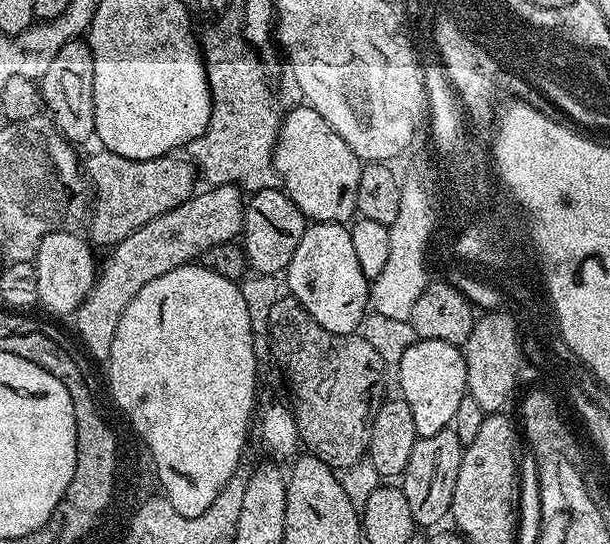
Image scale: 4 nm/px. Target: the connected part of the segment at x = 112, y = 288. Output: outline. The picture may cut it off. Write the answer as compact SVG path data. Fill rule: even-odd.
M229 183L205 190L199 190L176 209L156 217L156 221L148 221L148 225L136 229L136 233L118 239L114 252L101 260L98 278L92 285L91 301L83 307L81 316L82 332L98 355L106 355L107 347L112 346L118 318L148 281L156 281L156 277L164 277L164 273L172 269L201 260L212 245L229 243L241 236L246 212L243 188Z

